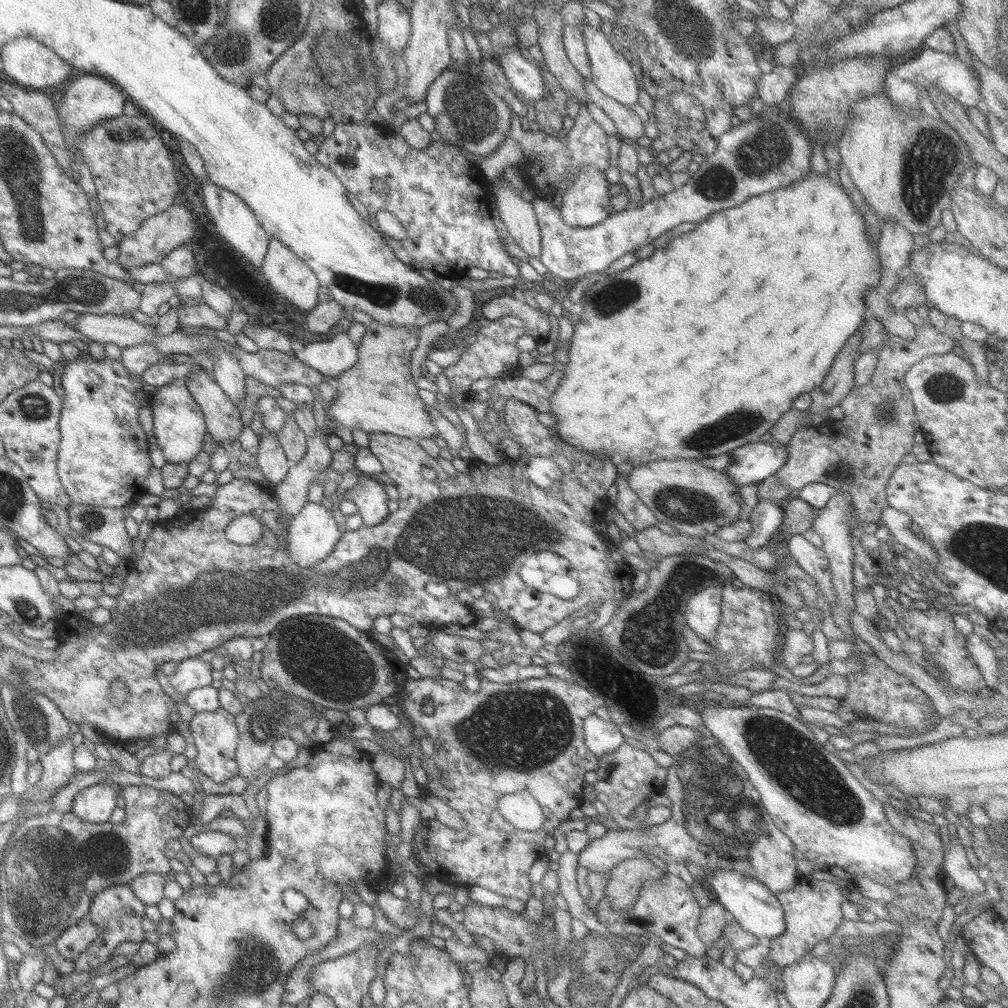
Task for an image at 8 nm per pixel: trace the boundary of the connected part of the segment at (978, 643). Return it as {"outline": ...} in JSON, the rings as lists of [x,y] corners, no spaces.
{"outline":[[[976,633],[966,636],[966,648],[968,648],[968,652],[970,652],[975,666],[980,669],[982,679],[984,679],[987,688],[997,690],[998,684],[1000,683],[1000,670],[996,662],[997,657],[994,649],[991,648],[983,636]]]}

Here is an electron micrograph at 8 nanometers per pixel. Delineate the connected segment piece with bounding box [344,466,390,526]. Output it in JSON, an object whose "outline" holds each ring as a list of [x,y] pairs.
{"outline":[[[354,466],[351,468],[358,476],[358,483],[344,492],[344,499],[356,504],[358,512],[366,526],[378,525],[388,517],[388,495],[384,489],[384,483],[368,477]]]}

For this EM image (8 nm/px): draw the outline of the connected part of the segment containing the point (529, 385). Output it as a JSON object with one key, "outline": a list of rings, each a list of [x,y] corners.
{"outline":[[[516,368],[492,377],[492,387],[488,390],[491,393],[490,403],[498,399],[515,398],[533,406],[537,413],[550,413],[550,396],[556,393],[562,378],[564,373],[554,369],[542,381],[533,381],[524,377],[520,368]]]}

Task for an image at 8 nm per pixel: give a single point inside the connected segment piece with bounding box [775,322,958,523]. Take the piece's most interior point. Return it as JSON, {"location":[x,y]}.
{"location":[858,454]}

